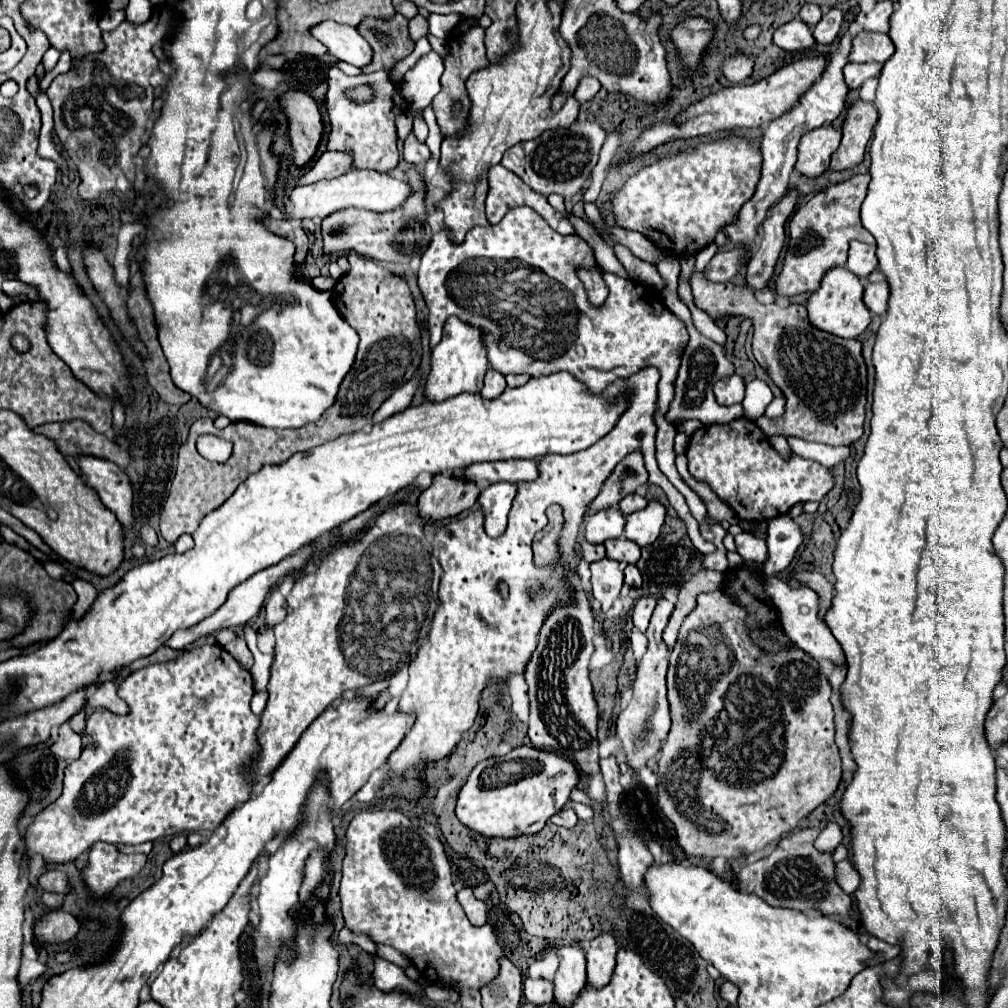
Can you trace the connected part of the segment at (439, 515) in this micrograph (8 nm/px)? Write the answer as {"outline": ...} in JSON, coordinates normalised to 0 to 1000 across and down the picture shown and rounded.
{"outline":[[[432,470],[430,480],[418,488],[414,506],[418,512],[428,516],[439,516],[467,504],[473,494],[475,484],[471,478],[461,478],[453,472],[443,474],[439,470]]]}

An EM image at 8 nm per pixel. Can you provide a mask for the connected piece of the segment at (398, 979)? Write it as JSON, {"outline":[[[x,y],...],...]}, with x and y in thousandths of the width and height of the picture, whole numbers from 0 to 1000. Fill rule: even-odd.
{"outline":[[[372,948],[372,964],[370,964],[370,974],[378,982],[398,982],[410,988],[418,988],[420,980],[414,974],[408,974],[398,960],[392,956]]]}

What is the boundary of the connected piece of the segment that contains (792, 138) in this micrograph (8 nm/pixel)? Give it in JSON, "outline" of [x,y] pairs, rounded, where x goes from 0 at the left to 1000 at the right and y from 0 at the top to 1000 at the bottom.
{"outline":[[[838,34],[832,42],[832,50],[826,54],[822,67],[818,67],[816,75],[813,81],[807,83],[807,87],[803,87],[795,99],[777,115],[769,117],[763,121],[763,125],[757,131],[757,139],[755,139],[755,149],[757,149],[757,175],[753,179],[751,190],[749,194],[735,206],[731,218],[727,222],[723,222],[723,226],[717,226],[711,232],[711,240],[709,242],[717,242],[717,240],[731,240],[731,242],[739,242],[745,250],[749,248],[749,236],[751,236],[751,226],[753,222],[759,218],[761,208],[775,198],[775,194],[781,190],[783,185],[783,175],[785,169],[791,161],[791,145],[793,145],[793,137],[816,123],[824,123],[834,109],[838,107],[838,95],[840,95],[840,83],[836,79],[836,65],[840,63],[840,54],[844,48],[844,34]]]}

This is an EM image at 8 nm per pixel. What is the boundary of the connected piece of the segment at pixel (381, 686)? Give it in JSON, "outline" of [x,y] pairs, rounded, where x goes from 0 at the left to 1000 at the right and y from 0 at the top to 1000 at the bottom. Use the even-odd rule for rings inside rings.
{"outline":[[[378,675],[366,681],[363,681],[359,684],[354,684],[352,686],[352,691],[360,690],[362,692],[365,692],[372,689],[374,690],[377,687],[384,685],[385,682],[386,682],[386,675]]]}

